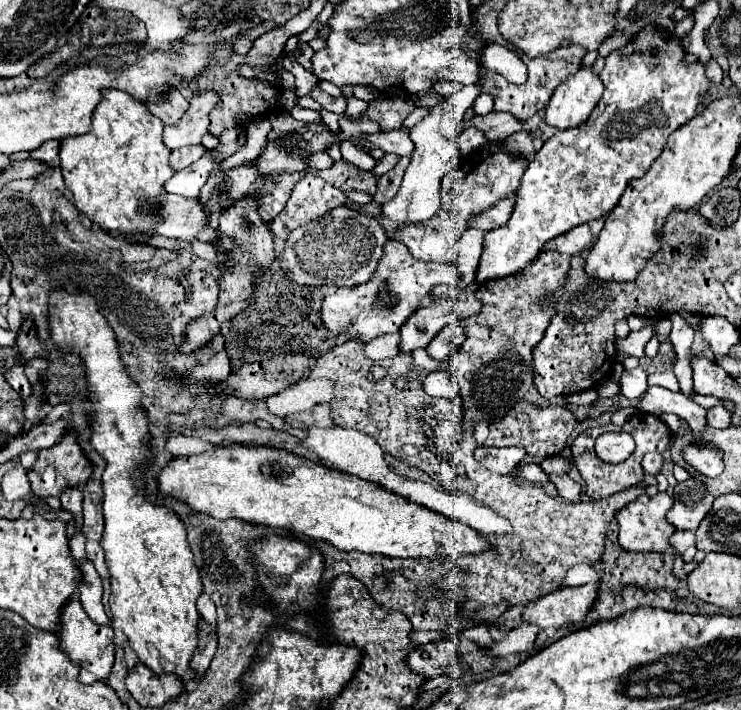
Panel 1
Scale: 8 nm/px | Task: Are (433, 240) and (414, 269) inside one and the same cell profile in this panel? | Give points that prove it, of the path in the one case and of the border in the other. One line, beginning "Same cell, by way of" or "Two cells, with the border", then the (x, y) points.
Two cells, with the border (395, 238), (405, 244), (413, 258), (417, 258), (417, 260), (454, 264), (458, 256), (456, 245), (460, 242), (461, 236), (470, 227)

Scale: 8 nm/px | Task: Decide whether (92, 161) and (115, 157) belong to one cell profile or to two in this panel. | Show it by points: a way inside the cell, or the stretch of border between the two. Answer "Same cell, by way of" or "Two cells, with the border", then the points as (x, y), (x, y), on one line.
Same cell, by way of (110, 164)

